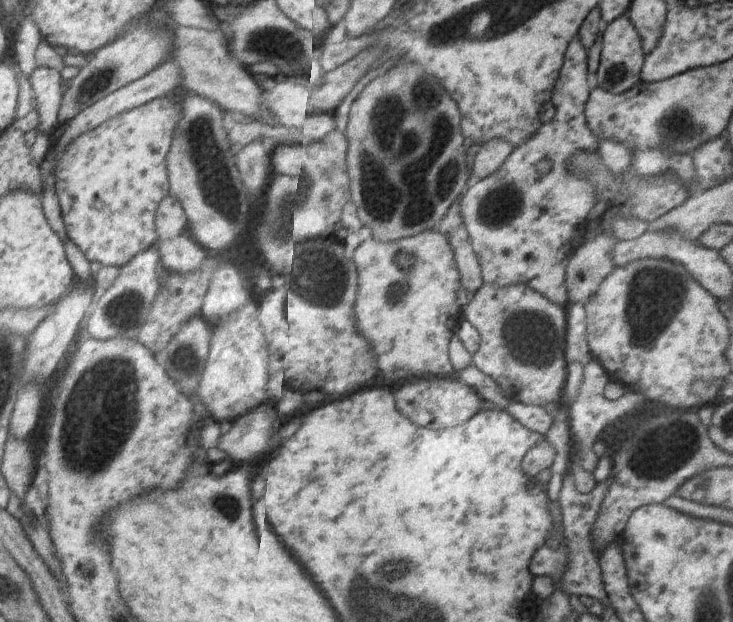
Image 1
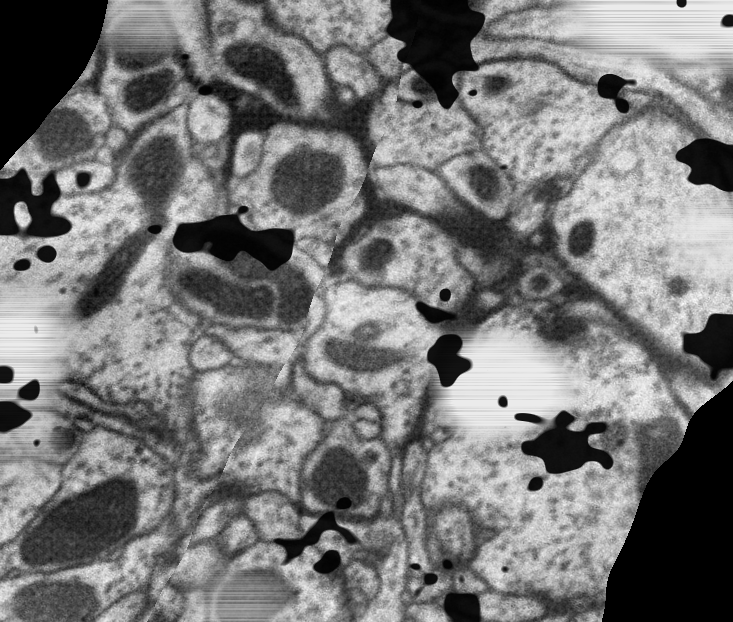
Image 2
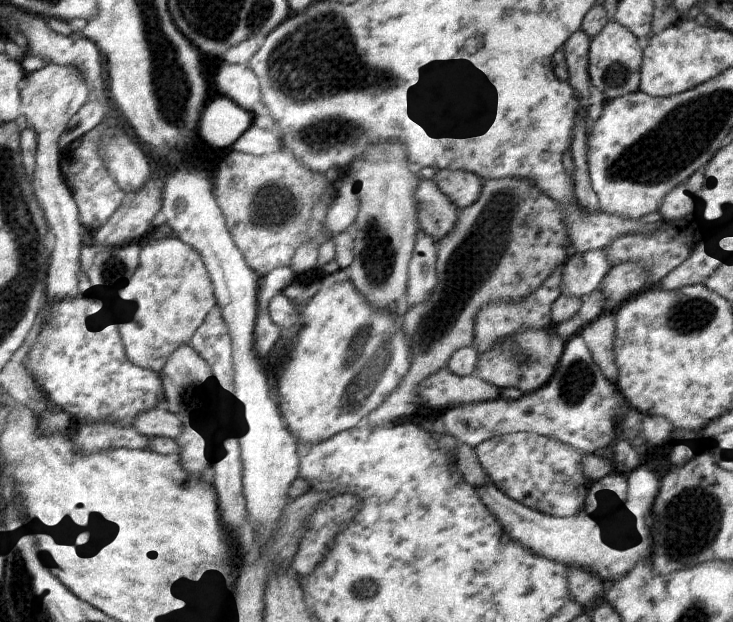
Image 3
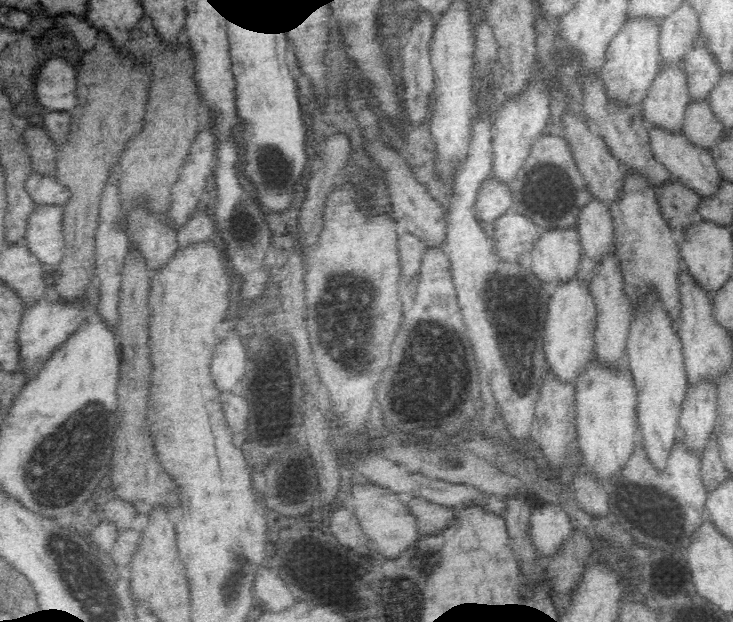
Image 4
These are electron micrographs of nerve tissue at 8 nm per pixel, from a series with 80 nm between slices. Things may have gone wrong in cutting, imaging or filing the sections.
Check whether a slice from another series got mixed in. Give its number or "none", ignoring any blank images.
4

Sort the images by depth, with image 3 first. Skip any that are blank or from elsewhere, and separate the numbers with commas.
3, 2, 1

